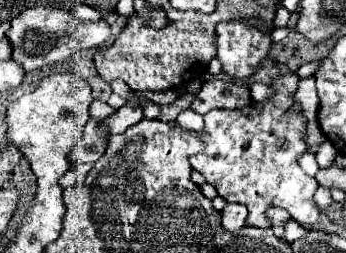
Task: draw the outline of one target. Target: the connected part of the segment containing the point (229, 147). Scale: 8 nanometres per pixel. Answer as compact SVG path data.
M285 75L273 83L275 97L265 105L253 103L245 109L213 109L203 115L207 133L207 149L191 157L191 165L199 171L207 183L211 183L221 197L231 203L243 203L249 209L247 225L269 227L267 207L283 207L299 225L309 227L319 219L319 209L313 195L319 187L317 179L303 173L297 165L297 157L307 151L301 133L307 119L303 115L285 117L287 107L293 103L293 91L297 89L299 77Z

